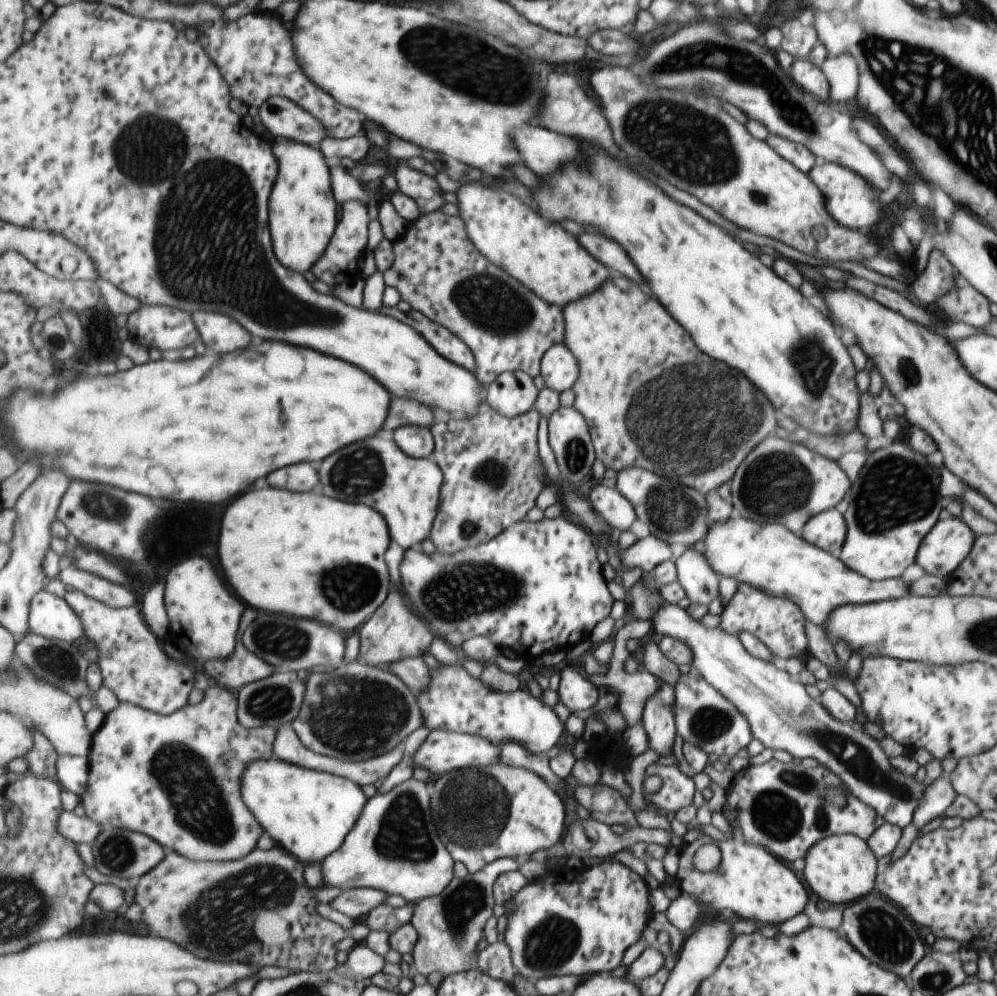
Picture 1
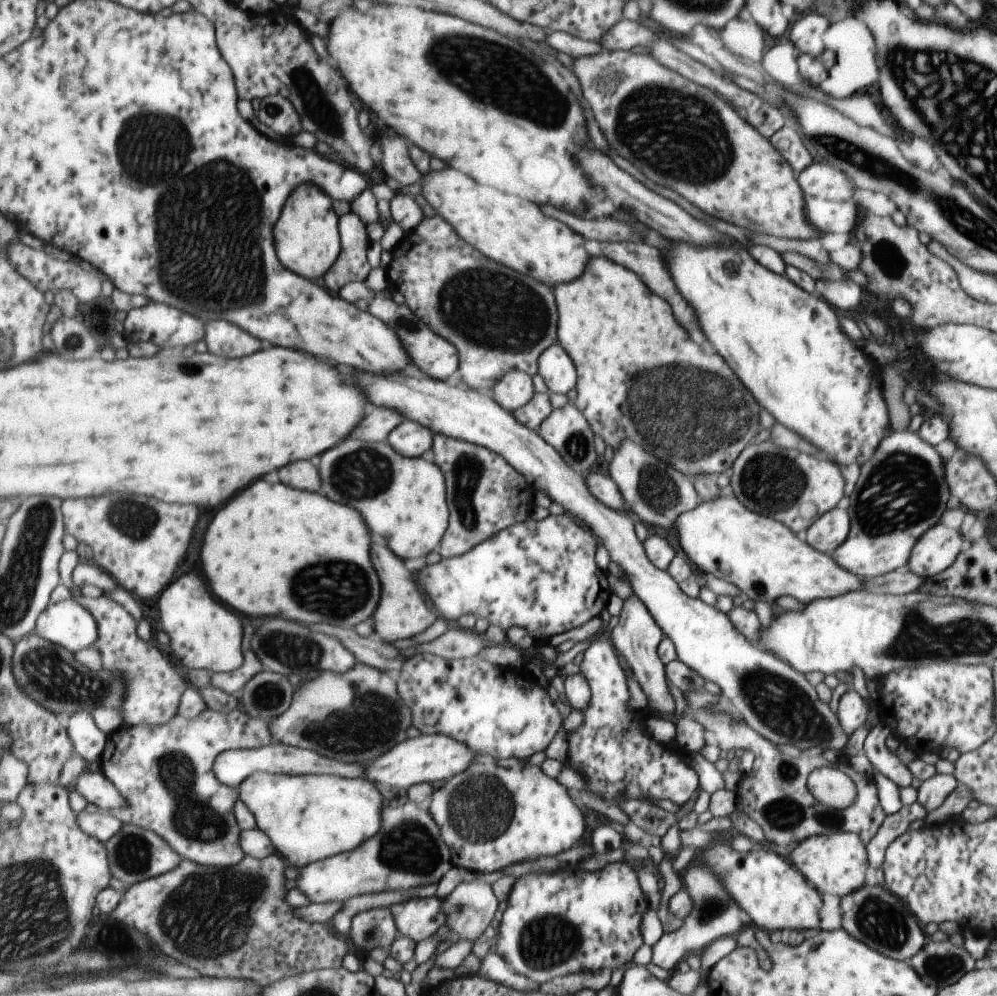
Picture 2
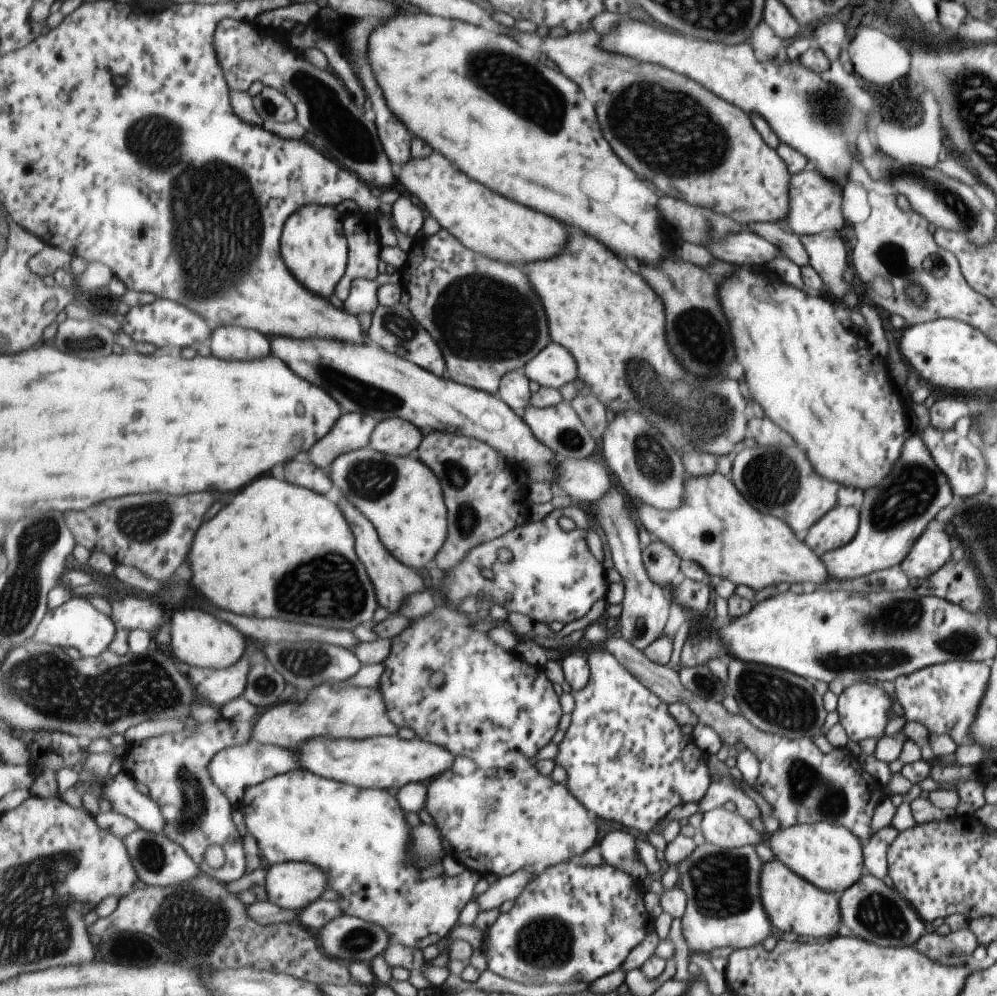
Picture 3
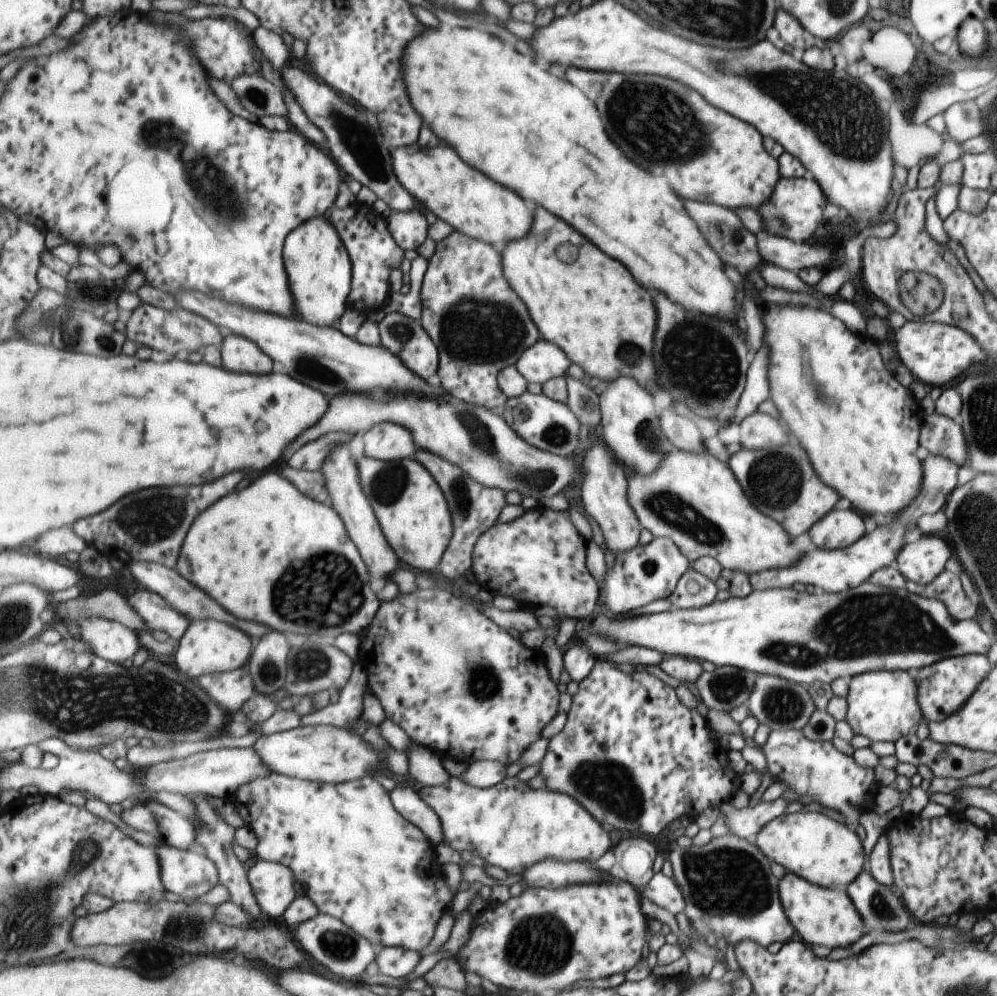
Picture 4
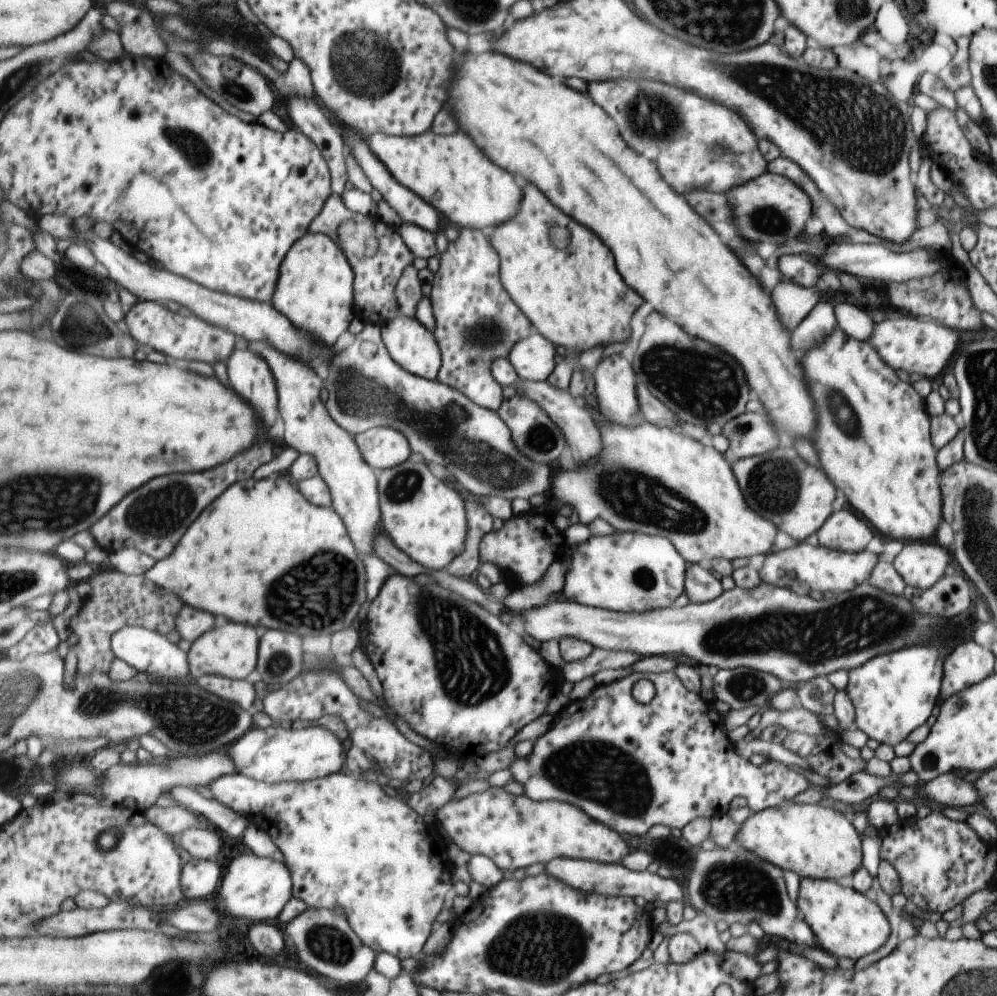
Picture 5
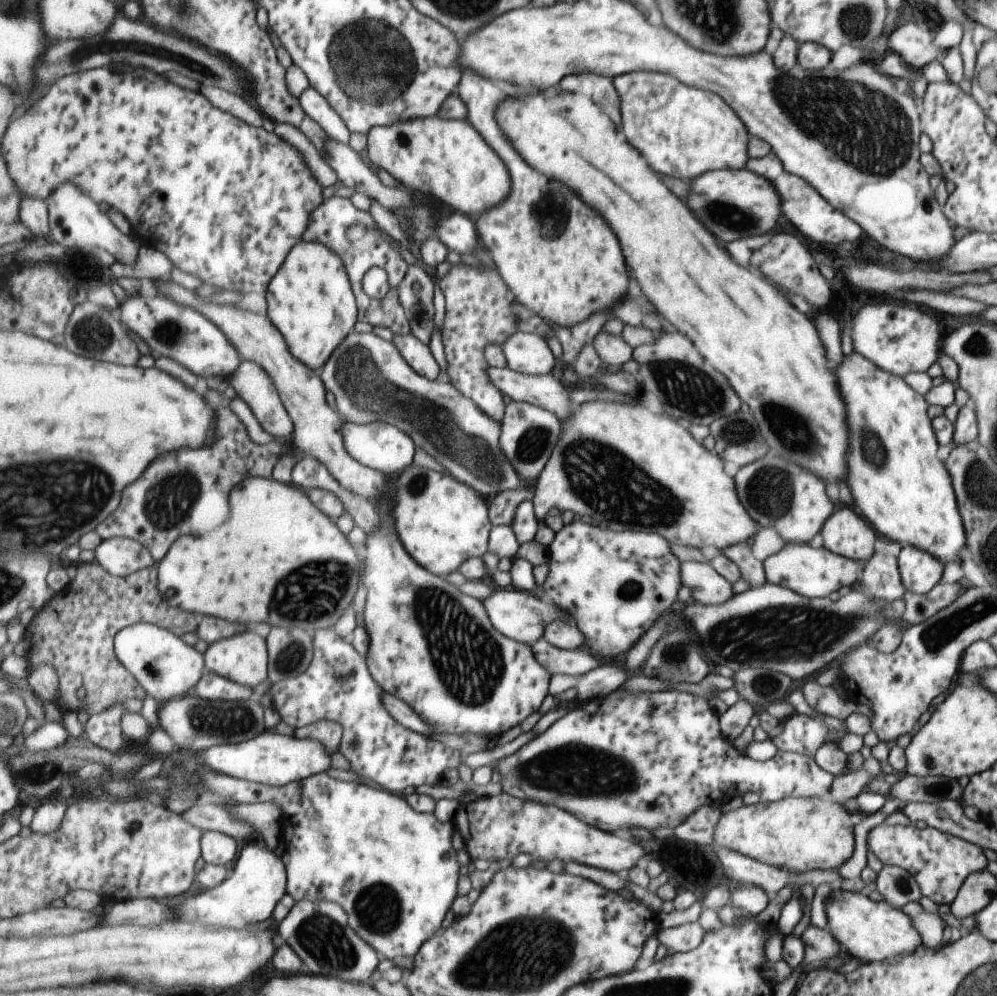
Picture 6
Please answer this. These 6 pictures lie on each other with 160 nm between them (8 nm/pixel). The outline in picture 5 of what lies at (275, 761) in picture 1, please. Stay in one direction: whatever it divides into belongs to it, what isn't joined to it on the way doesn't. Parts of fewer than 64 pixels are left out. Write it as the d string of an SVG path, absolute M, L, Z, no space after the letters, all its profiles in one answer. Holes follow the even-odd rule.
M340 773L329 775L320 779L313 779L305 782L278 782L270 783L260 781L253 777L237 774L224 776L207 786L212 796L233 811L247 816L250 820L259 823L260 827L267 831L275 841L275 844L285 855L285 864L292 873L294 882L293 894L298 899L303 900L314 909L340 909L347 915L351 928L360 936L365 945L370 946L377 953L388 952L398 956L401 960L419 958L425 945L433 934L437 920L441 920L441 912L445 912L445 907L450 906L455 894L454 884L451 884L451 874L453 867L447 859L447 842L441 838L435 827L429 826L425 819L413 810L405 801L398 798L391 798L383 790L380 780L375 777L347 776Z

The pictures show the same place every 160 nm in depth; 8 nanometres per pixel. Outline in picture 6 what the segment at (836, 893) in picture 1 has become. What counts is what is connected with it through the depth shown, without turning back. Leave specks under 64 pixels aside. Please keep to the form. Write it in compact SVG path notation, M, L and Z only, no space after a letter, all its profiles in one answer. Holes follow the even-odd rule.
M785 797L773 802L757 802L727 813L723 813L715 825L713 846L719 845L759 862L796 873L806 870L831 870L843 864L853 852L851 818L839 803L817 797Z

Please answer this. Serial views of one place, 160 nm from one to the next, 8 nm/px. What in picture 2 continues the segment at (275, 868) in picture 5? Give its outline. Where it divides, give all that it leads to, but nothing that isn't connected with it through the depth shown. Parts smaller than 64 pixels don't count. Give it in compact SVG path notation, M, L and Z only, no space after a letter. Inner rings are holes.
M394 799L385 804L383 810L385 810L383 826L375 838L369 838L365 844L355 848L353 852L313 862L298 870L295 878L297 890L307 896L310 903L341 902L343 904L357 896L388 891L411 893L421 887L437 885L441 882L441 878L454 867L452 850L445 843L443 830L431 816L429 808L421 808L421 805L411 801L396 802Z

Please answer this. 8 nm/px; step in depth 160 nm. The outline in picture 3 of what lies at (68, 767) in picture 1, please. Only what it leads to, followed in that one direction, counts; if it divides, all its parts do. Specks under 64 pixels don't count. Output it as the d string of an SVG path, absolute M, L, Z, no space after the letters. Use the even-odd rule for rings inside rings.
M123 770L102 788L102 798L110 802L114 811L132 818L141 829L164 833L166 820L160 807L149 794L137 790L137 781L131 775Z

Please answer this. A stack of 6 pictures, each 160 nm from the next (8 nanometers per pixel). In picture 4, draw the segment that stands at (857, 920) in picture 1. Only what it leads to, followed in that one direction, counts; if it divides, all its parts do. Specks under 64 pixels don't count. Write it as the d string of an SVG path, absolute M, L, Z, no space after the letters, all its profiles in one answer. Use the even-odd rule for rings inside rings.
M861 872L844 890L852 899L856 911L860 913L862 924L868 930L877 932L897 932L905 930L909 914L903 904L899 908L897 896L891 887L878 883L870 874Z

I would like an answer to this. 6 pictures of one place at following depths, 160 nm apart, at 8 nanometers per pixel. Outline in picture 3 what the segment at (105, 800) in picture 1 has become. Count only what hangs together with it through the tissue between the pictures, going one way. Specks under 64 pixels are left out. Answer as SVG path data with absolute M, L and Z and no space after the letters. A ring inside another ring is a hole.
M223 717L215 722L200 722L194 732L189 732L187 727L173 733L165 733L156 737L149 737L147 740L138 740L137 742L127 742L132 747L122 756L121 772L128 773L137 782L145 784L148 788L149 796L155 800L165 817L167 824L164 833L180 844L189 856L196 860L200 865L200 870L209 876L221 879L223 882L233 882L243 878L247 874L248 859L244 847L244 835L241 836L235 820L233 820L233 809L235 806L229 800L229 797L216 785L213 780L210 765L217 754L234 745L244 745L253 738L255 724L251 721L230 721ZM213 845L223 846L225 852L225 862L218 869L212 868L205 862L205 850Z

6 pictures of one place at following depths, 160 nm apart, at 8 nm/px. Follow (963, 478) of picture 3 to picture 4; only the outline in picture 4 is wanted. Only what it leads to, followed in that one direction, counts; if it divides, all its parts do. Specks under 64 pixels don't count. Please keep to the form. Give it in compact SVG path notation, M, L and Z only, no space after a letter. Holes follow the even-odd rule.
M925 415L924 426L920 430L920 445L925 454L946 458L958 467L968 459L968 448L958 420L943 415Z

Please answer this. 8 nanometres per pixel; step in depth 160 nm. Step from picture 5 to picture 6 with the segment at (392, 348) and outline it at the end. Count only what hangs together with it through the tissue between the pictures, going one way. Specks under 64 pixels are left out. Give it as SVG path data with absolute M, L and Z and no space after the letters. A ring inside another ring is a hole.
M413 332L408 335L395 335L393 333L392 340L411 368L429 380L435 381L439 378L439 372L442 372L440 361L436 359L432 348L425 344L425 341L415 336Z

